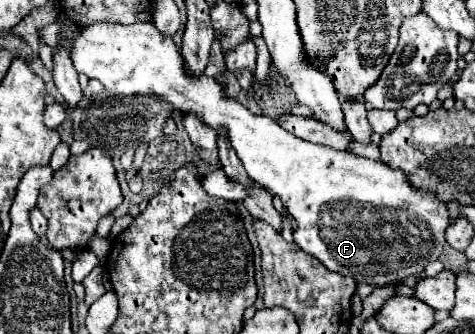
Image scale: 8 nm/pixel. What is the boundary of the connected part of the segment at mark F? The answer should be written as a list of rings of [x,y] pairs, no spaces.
[[[97,21],[93,25],[81,27],[79,35],[73,39],[63,37],[61,25],[51,23],[39,29],[39,41],[49,45],[53,51],[67,47],[75,71],[87,75],[89,79],[101,81],[105,89],[115,95],[157,95],[177,107],[183,115],[193,113],[195,117],[201,117],[201,121],[205,121],[205,125],[213,127],[215,131],[225,127],[247,175],[273,195],[281,197],[285,209],[297,219],[299,227],[293,233],[295,243],[305,253],[319,259],[329,271],[349,275],[357,283],[383,287],[389,281],[403,281],[411,275],[421,275],[425,263],[435,261],[441,255],[445,247],[445,229],[453,223],[453,219],[449,217],[447,203],[441,201],[433,191],[413,187],[401,169],[391,169],[383,161],[371,161],[353,153],[341,153],[325,145],[303,141],[279,127],[273,119],[253,115],[241,103],[227,97],[215,79],[207,75],[189,77],[183,69],[181,51],[175,47],[173,39],[161,35],[153,23],[121,25],[111,21]]]

